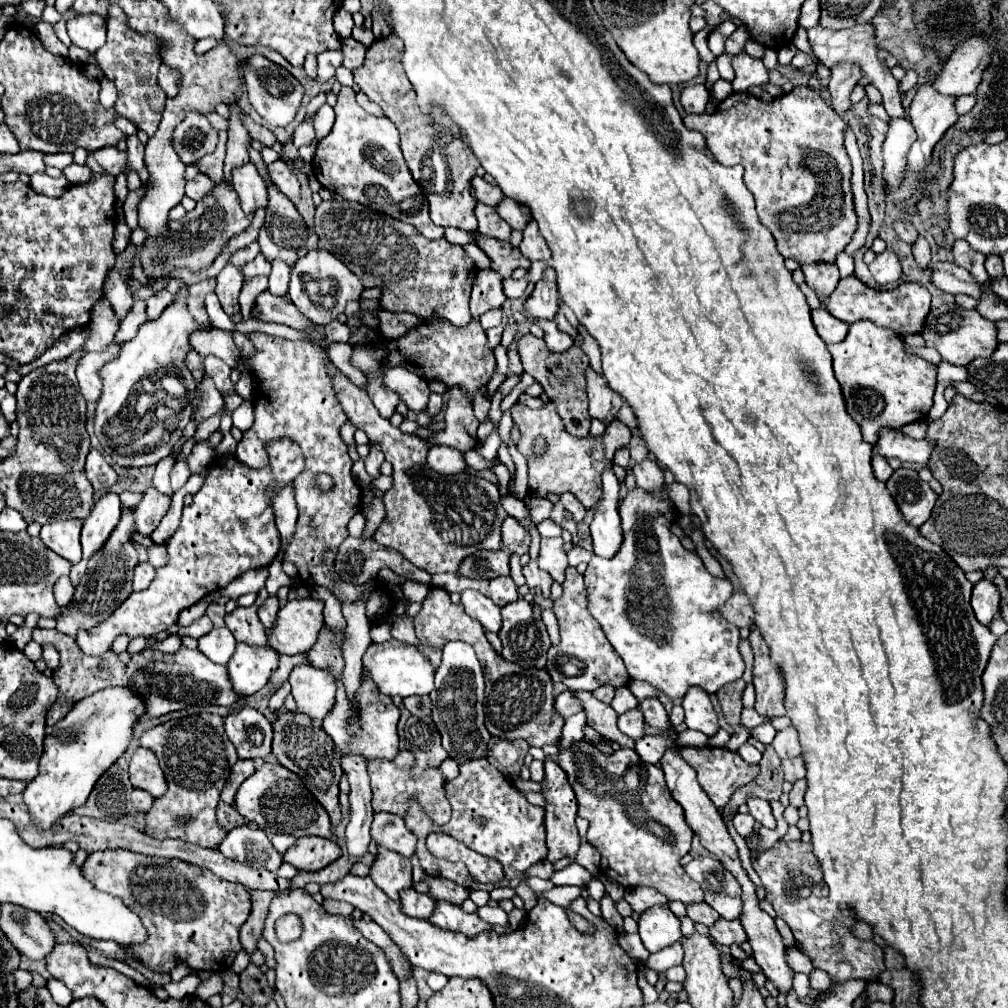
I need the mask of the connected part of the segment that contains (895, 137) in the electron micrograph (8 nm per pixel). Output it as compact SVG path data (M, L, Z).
M892 118L890 128L884 142L884 180L888 186L898 186L904 176L904 156L908 156L908 148L914 144L916 132L912 124L904 118Z

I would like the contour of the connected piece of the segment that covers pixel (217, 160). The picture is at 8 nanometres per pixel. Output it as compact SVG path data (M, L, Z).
M220 132L220 142L218 142L218 148L214 154L210 156L204 156L196 162L196 166L200 168L202 174L206 174L212 182L222 182L222 166L224 166L224 144L226 144L226 132Z

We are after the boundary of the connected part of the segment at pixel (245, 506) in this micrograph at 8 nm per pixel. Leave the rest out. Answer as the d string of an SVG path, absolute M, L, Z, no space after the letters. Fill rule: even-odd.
M284 438L272 440L268 452L270 466L260 470L240 464L234 454L212 460L204 486L194 494L194 502L184 506L180 528L168 542L168 564L156 570L156 578L144 592L132 592L104 624L78 632L76 644L84 654L102 656L120 634L134 638L164 632L176 624L180 610L190 608L214 590L226 588L248 570L268 566L276 558L280 534L274 524L268 488L270 484L274 484L274 488L290 484L304 470L304 456L294 440Z

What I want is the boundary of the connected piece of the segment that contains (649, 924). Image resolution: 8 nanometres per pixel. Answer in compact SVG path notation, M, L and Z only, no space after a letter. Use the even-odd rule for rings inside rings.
M668 906L648 908L640 920L640 938L648 952L658 952L682 938L680 918Z

